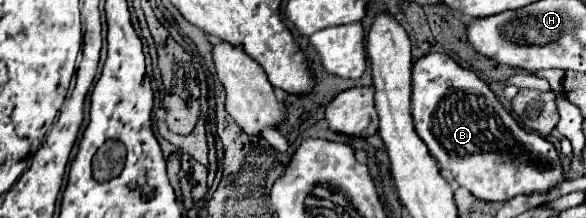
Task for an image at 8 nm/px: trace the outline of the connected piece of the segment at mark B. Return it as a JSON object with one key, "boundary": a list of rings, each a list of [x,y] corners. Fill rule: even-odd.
{"boundary":[[[429,52],[415,60],[411,78],[415,132],[439,166],[475,198],[507,202],[521,194],[547,194],[563,178],[555,146],[539,134],[525,132],[475,72],[461,68],[447,54]]]}

